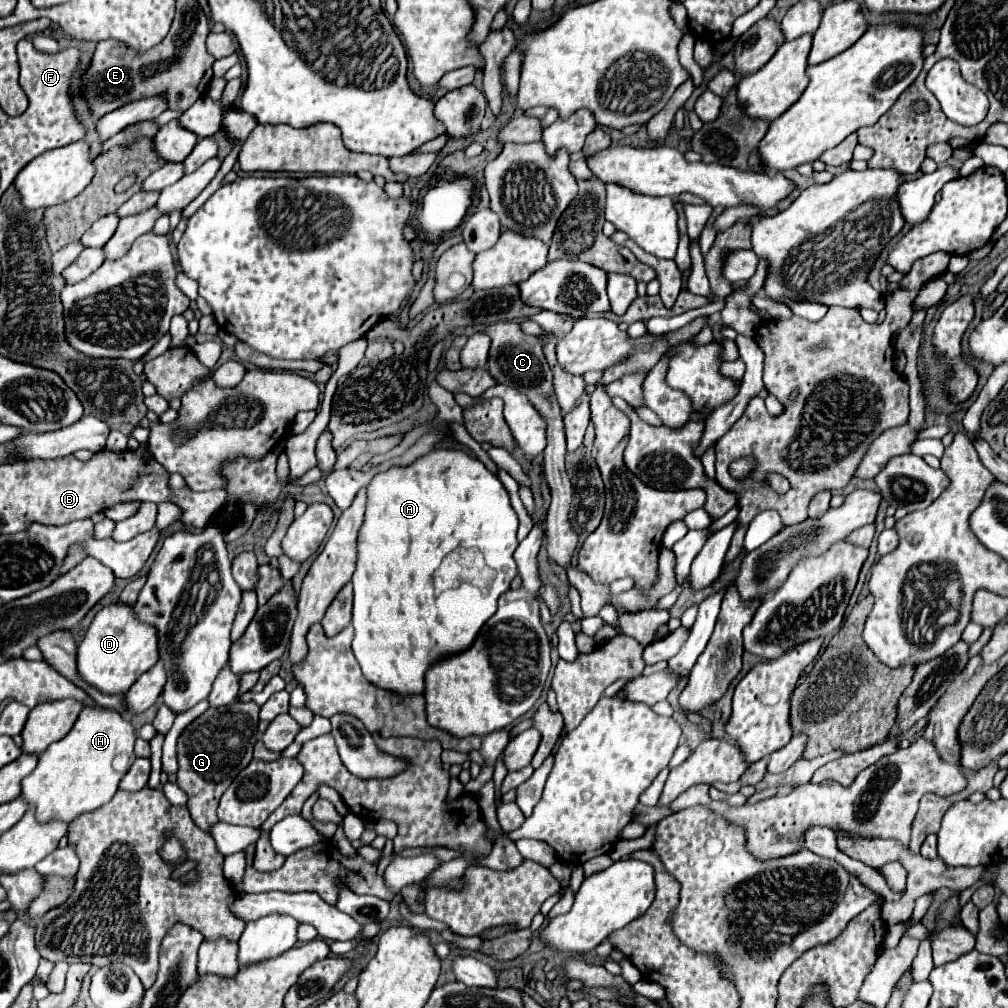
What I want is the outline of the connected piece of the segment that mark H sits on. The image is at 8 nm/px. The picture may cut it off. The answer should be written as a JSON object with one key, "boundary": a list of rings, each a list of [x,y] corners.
{"boundary":[[[85,706],[71,732],[39,756],[37,768],[21,784],[21,796],[37,806],[35,818],[39,822],[61,820],[69,824],[79,814],[97,810],[113,798],[121,778],[135,762],[135,740],[135,728],[127,718],[107,708]]]}

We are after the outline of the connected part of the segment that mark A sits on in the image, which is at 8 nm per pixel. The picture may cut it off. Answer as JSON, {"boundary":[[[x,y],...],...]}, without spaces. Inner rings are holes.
{"boundary":[[[433,450],[421,458],[417,458],[411,466],[407,468],[389,468],[387,472],[377,474],[371,484],[367,486],[367,514],[365,514],[365,522],[361,526],[359,532],[359,542],[357,542],[357,550],[359,550],[359,558],[357,558],[357,570],[353,574],[353,588],[355,588],[355,602],[353,602],[353,628],[355,628],[355,636],[353,636],[353,654],[363,670],[363,676],[373,684],[379,686],[383,690],[401,694],[401,696],[413,696],[413,694],[423,694],[425,692],[425,672],[431,668],[433,662],[439,662],[441,658],[453,656],[461,650],[467,650],[467,646],[473,644],[473,640],[477,638],[481,626],[485,624],[491,614],[495,614],[495,610],[489,608],[489,602],[497,602],[497,598],[509,590],[511,580],[517,576],[517,564],[513,560],[513,552],[517,548],[517,516],[511,508],[509,496],[503,488],[503,484],[497,480],[495,474],[491,474],[483,462],[473,460],[467,452],[461,450]],[[455,548],[479,548],[483,554],[483,560],[487,564],[485,570],[485,580],[477,582],[477,584],[461,584],[459,588],[451,588],[445,590],[441,594],[435,594],[435,584],[433,584],[433,574],[439,568],[439,562]]]}

